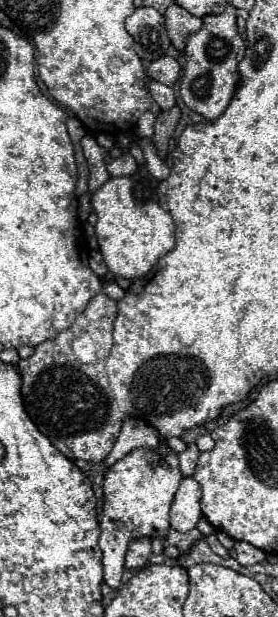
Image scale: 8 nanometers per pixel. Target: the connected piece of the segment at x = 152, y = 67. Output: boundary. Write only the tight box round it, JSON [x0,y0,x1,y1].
[148,57,180,87]

